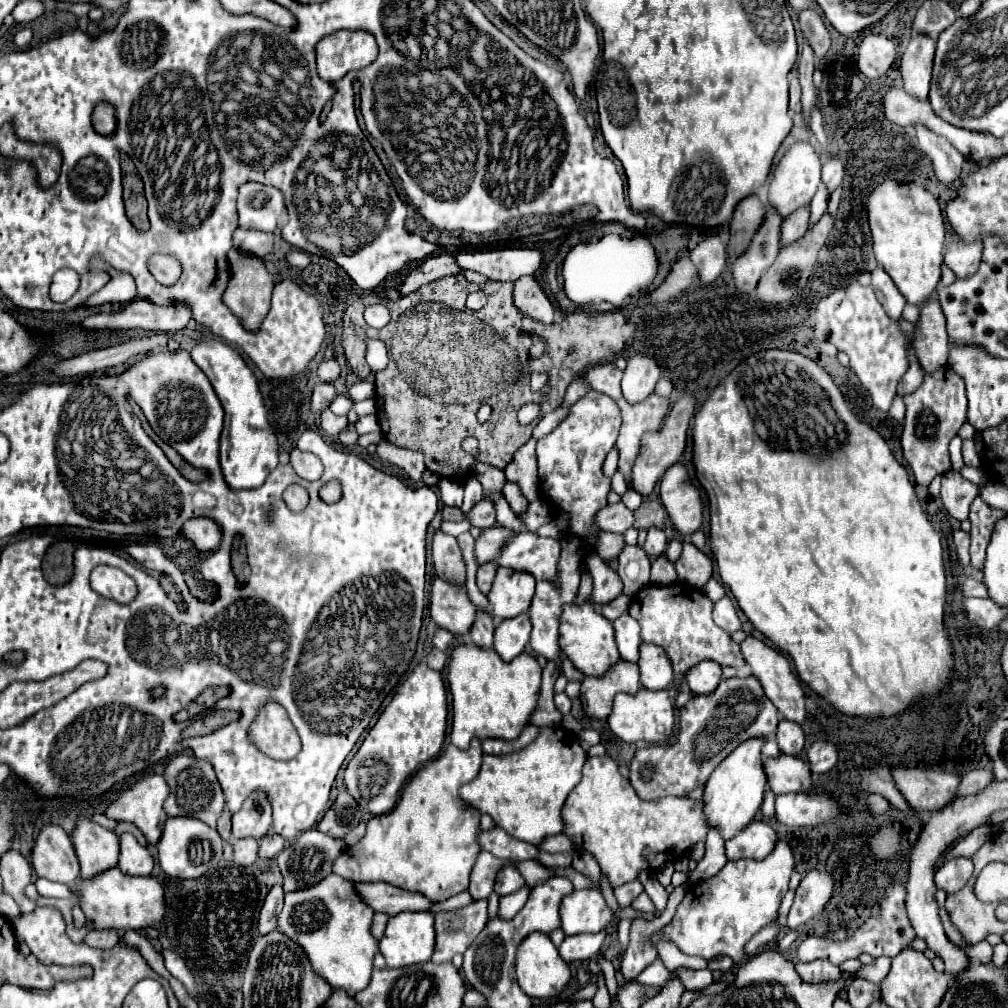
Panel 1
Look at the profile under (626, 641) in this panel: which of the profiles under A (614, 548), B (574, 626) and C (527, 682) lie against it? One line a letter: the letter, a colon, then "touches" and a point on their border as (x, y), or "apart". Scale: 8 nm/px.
A: apart
B: touches (615, 641)
C: apart

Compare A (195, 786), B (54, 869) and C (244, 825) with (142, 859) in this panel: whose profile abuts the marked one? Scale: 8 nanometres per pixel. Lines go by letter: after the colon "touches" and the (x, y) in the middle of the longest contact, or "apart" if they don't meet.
A: apart
B: apart
C: apart

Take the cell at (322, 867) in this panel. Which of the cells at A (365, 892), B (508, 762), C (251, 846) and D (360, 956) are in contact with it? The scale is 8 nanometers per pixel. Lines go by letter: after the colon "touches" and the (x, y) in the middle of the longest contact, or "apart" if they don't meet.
A: apart
B: apart
C: apart
D: touches (309, 887)

